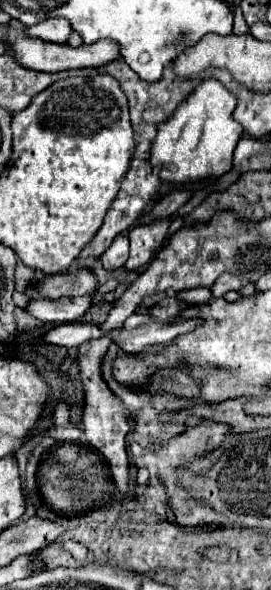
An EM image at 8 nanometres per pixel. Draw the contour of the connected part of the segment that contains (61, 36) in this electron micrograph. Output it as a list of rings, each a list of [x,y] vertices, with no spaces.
[[[64,18],[38,22],[38,24],[34,24],[34,26],[28,28],[28,34],[30,36],[40,38],[40,40],[46,40],[46,42],[56,42],[56,44],[66,44],[70,32],[72,32],[72,26]]]

